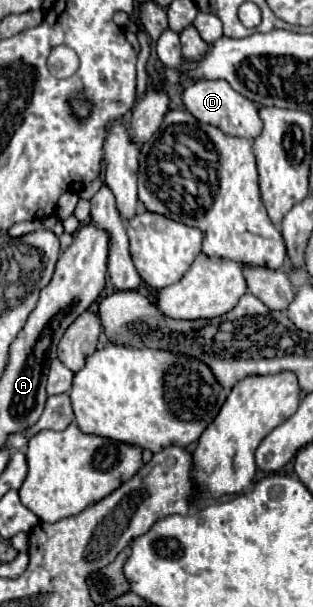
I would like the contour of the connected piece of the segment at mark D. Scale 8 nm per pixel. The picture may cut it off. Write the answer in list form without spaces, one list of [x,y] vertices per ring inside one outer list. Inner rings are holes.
[[[216,79],[216,81],[194,81],[194,83],[190,83],[182,93],[182,103],[200,123],[214,125],[228,135],[236,135],[236,137],[244,137],[244,139],[256,139],[262,131],[258,107],[250,99],[246,99],[238,91],[234,91],[226,81]]]

